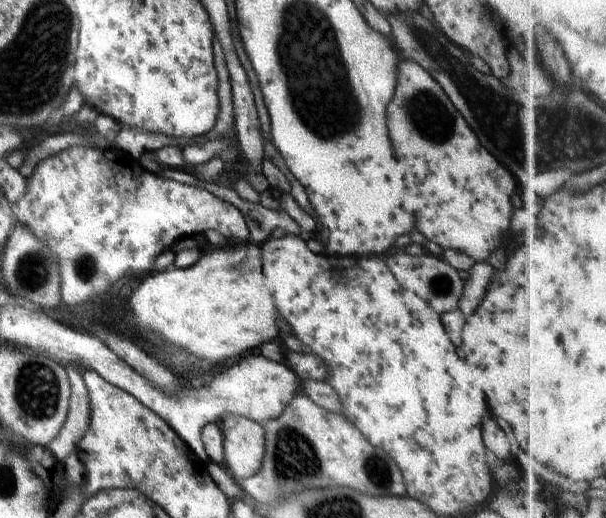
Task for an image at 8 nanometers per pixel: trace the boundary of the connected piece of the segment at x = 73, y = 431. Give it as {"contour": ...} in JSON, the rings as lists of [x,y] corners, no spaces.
{"contour":[[[69,362],[64,363],[63,366],[71,385],[67,419],[63,423],[63,429],[60,429],[59,435],[49,445],[46,445],[47,449],[53,453],[53,457],[60,462],[67,455],[76,453],[77,444],[89,429],[91,417],[89,393],[87,393],[81,373],[77,372]]]}

